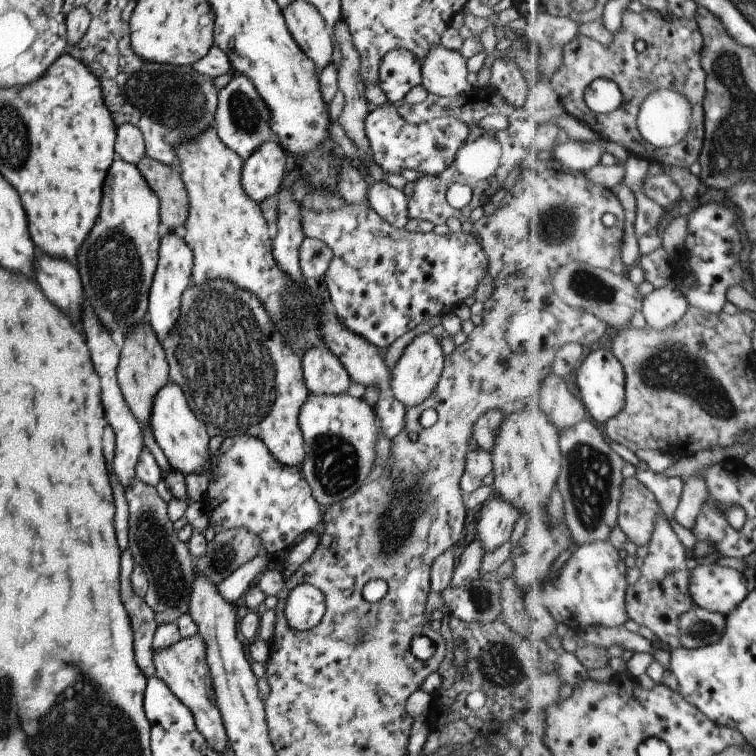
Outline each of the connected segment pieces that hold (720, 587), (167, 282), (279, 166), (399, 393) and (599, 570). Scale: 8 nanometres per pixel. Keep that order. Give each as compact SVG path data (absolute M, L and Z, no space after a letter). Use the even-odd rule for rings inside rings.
M718 563L692 568L690 592L699 607L730 615L749 598L746 574Z
M168 232L160 238L158 248L157 270L150 286L149 305L147 306L147 324L155 334L163 340L174 328L180 313L180 300L182 294L193 282L193 254L186 240L179 237L176 232Z
M264 142L256 152L243 160L242 188L254 202L260 203L282 189L286 155L280 143Z
M422 333L406 346L403 354L392 370L391 395L405 407L419 406L432 394L440 380L444 368L445 355L440 347L440 339L434 334Z
M600 540L582 545L564 564L562 570L551 575L544 588L530 588L532 595L524 597L527 604L538 603L546 606L557 618L561 627L571 632L585 632L593 626L619 627L632 620L628 616L628 566L620 556L620 549L612 540Z

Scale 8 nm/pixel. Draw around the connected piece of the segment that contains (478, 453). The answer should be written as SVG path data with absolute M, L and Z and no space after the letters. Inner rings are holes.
M482 448L468 452L464 466L464 474L461 476L461 491L464 494L472 494L483 486L482 480L486 474L493 470L491 452Z

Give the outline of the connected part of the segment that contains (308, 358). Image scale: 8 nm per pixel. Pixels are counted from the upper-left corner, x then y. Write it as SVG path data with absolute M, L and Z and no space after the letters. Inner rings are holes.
M312 346L302 356L303 375L312 394L342 394L351 378L344 365L325 346Z

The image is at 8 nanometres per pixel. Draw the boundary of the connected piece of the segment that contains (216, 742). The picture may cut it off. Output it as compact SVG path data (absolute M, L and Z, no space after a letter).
M196 633L194 636L181 638L167 649L153 650L152 662L154 662L156 678L162 680L170 688L170 692L190 708L198 732L206 738L212 750L222 754L229 740L214 694L210 667L206 660L206 644L202 636Z

